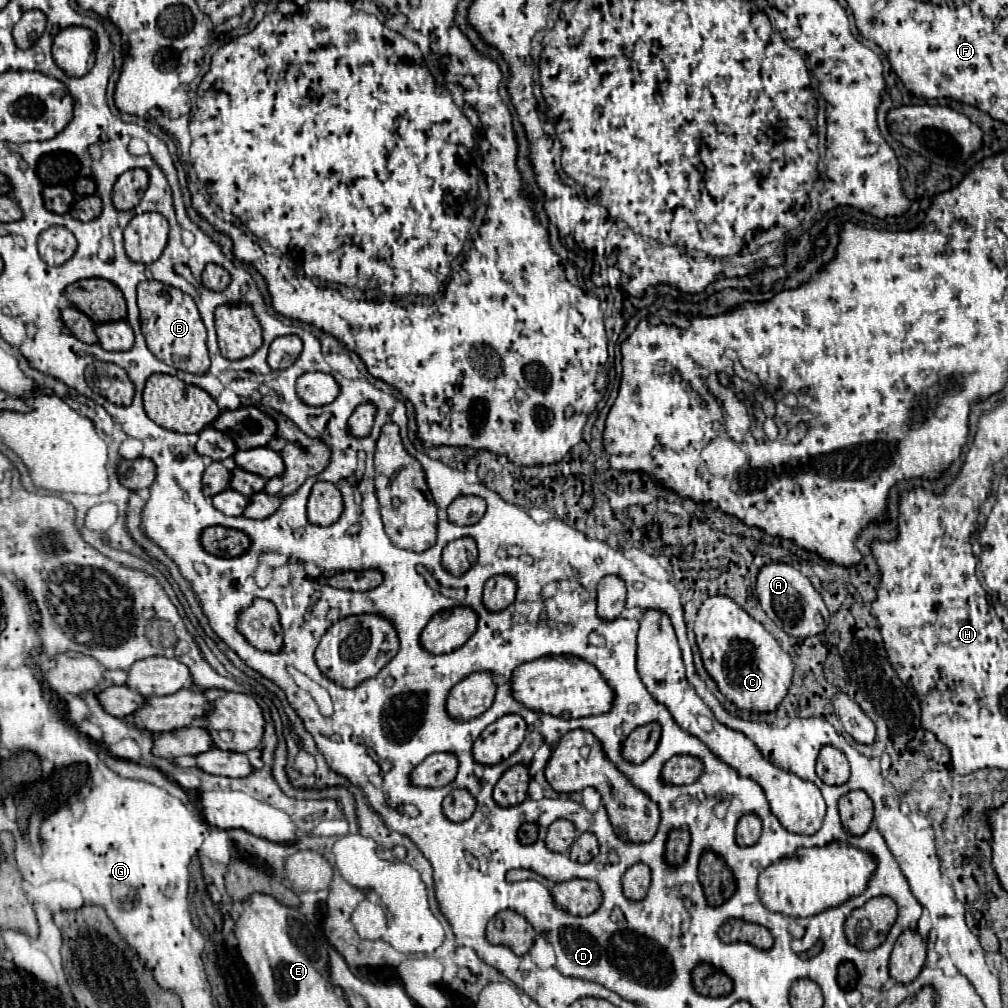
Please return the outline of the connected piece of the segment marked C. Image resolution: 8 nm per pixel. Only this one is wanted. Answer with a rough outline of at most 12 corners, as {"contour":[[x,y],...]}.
{"contour":[[729,595],[703,601],[707,673],[739,709],[773,711],[791,655]]}

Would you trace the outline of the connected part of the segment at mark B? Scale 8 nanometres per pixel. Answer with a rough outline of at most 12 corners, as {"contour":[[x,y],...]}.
{"contour":[[141,281],[147,347],[195,375],[209,371],[207,331],[191,295]]}

